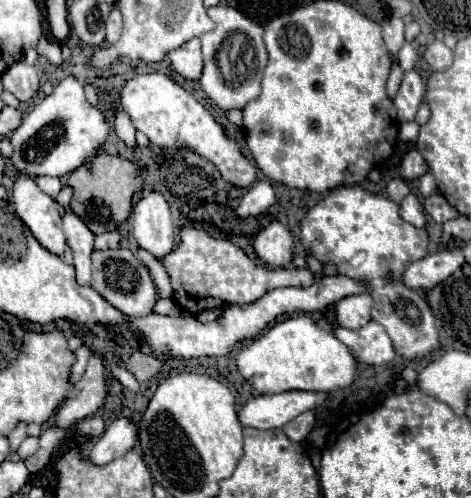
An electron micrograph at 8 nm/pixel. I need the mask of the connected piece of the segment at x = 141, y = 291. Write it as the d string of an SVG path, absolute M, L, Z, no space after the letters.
M125 248L117 250L93 250L93 280L91 286L125 316L147 316L153 312L157 300L157 288L149 276L147 266Z

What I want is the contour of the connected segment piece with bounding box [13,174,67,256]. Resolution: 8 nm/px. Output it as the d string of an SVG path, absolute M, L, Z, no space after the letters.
M19 174L19 178L15 180L13 206L15 214L25 222L37 242L51 254L63 256L67 244L61 230L59 204L47 194L43 194L31 176Z

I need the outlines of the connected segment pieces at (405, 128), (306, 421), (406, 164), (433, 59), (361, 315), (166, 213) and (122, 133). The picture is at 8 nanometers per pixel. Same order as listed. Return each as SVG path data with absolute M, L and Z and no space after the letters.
M403 122L399 126L399 140L413 142L419 136L419 124L417 122Z
M305 412L297 418L293 418L285 428L285 436L293 442L303 442L307 438L307 434L311 432L311 426L313 426L313 420L315 420L315 412Z
M409 150L401 160L399 172L401 172L403 180L415 180L415 178L421 178L427 172L427 164L417 150Z
M433 40L425 50L425 60L431 66L431 70L445 70L453 62L453 52L439 40Z
M367 292L345 296L335 304L335 308L337 308L337 322L343 328L355 330L371 320L371 296Z
M161 192L141 196L133 206L133 236L137 244L149 250L157 260L175 246L175 226L171 210Z
M127 112L117 114L113 126L115 126L115 134L119 136L119 140L123 140L127 146L135 146L135 126L131 124L131 118Z

